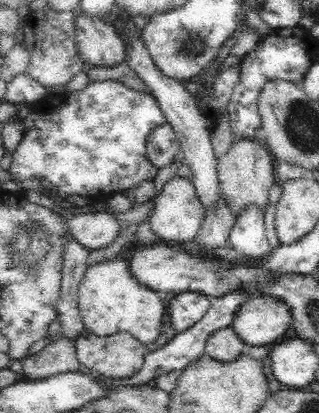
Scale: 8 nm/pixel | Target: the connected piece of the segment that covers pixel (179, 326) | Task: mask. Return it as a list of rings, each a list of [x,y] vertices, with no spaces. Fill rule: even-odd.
[[[197,292],[179,293],[171,300],[169,322],[176,334],[189,331],[189,328],[199,323],[210,308],[211,299]]]

